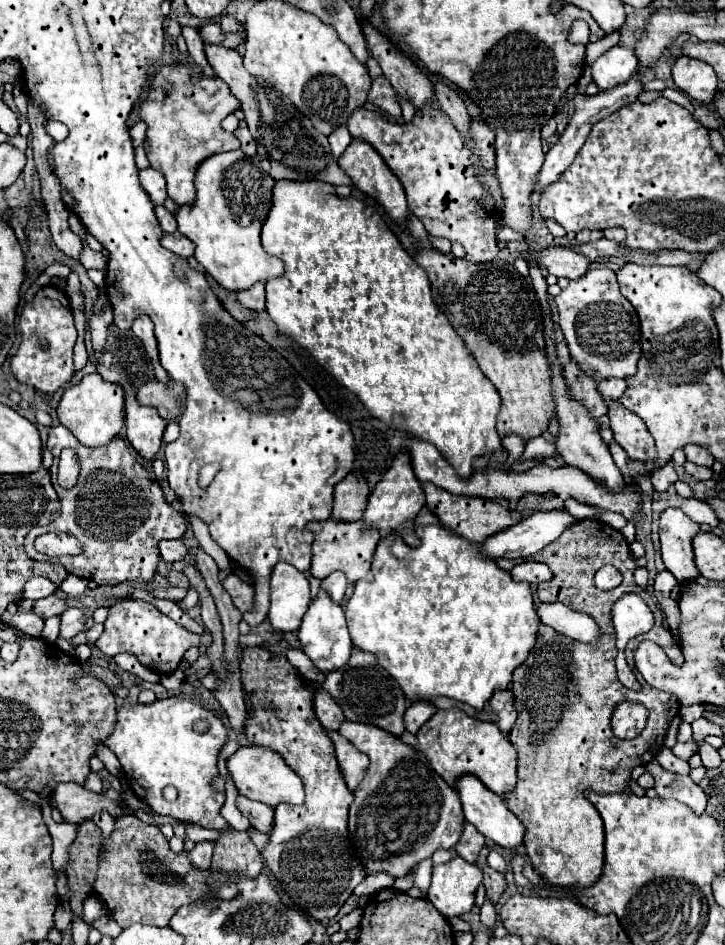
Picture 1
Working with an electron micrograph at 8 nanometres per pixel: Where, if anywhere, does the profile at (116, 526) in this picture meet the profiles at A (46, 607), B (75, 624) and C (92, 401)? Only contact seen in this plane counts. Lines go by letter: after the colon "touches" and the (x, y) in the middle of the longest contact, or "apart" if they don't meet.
A: apart
B: apart
C: touches (81, 443)

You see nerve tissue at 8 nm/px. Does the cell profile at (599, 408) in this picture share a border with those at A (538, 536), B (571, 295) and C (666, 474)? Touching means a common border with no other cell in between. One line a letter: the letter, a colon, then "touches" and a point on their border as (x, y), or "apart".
A: apart
B: touches (584, 372)
C: apart

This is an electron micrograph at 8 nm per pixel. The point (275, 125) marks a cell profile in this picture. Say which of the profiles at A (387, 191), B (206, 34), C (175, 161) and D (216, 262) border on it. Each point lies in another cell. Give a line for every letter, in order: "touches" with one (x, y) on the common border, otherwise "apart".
A: touches (344, 171)
B: touches (220, 45)
C: touches (229, 90)
D: touches (270, 174)

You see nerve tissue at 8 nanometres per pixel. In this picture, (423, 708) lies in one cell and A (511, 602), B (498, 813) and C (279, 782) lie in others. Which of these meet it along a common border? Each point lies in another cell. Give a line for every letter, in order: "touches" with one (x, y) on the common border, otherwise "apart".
A: touches (421, 701)
B: apart
C: apart

